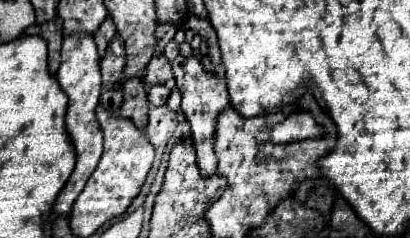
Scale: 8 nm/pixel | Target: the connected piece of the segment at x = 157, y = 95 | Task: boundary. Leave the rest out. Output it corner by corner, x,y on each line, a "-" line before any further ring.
155,85
155,87
149,89
149,101
151,101
151,105
161,107
161,105
167,103
167,99
169,99
169,91
167,91
165,85

